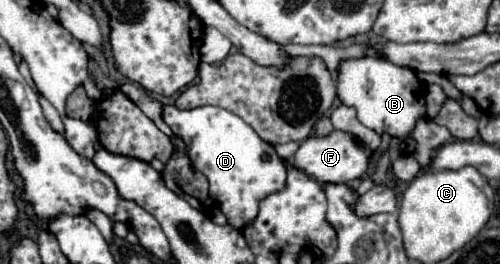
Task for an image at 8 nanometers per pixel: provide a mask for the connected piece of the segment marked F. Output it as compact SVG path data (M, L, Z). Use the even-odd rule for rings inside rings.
M331 131L325 137L307 137L293 157L293 167L301 169L305 175L315 179L317 183L349 183L359 179L369 167L371 151L363 149L349 133Z

